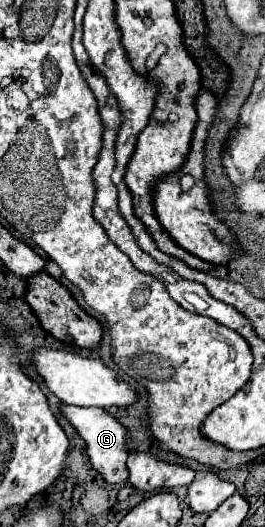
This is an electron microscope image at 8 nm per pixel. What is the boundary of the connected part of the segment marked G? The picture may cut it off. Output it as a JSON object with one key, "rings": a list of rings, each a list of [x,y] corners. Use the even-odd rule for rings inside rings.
{"rings":[[[62,405],[62,413],[68,417],[68,421],[76,427],[80,437],[86,441],[86,451],[90,455],[92,467],[104,475],[104,479],[112,485],[124,483],[128,479],[128,467],[126,459],[130,455],[128,449],[128,427],[124,427],[114,415],[110,415],[106,409],[100,407],[74,407],[74,405]]]}

